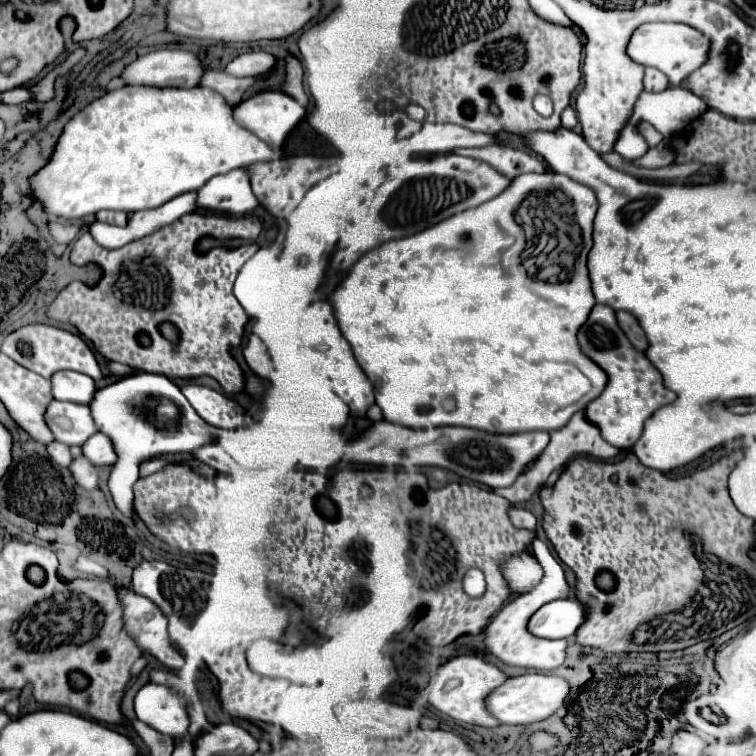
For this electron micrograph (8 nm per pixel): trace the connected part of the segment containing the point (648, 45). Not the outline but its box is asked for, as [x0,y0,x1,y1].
[627,22,709,86]

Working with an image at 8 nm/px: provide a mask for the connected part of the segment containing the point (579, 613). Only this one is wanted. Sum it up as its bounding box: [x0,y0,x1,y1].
[527,598,585,638]

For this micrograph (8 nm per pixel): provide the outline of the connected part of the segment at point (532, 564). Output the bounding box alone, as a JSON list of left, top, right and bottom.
[501,552,543,594]

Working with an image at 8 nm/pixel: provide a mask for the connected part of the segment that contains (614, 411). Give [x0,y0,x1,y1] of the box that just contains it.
[577,304,675,450]

